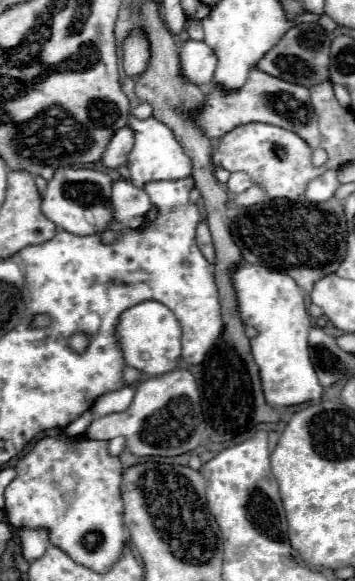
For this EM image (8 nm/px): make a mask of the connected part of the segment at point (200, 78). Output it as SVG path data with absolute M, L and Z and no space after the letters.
M188 39L182 45L180 61L182 61L182 73L188 81L196 85L212 83L218 57L214 57L214 51L204 41Z

